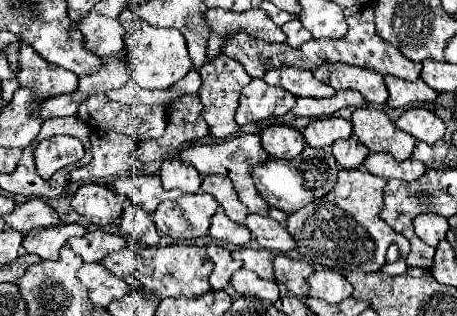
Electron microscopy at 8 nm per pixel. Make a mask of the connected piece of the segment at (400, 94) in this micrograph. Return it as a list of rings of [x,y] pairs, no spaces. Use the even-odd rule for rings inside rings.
[[[384,76],[384,82],[390,92],[386,102],[390,108],[404,108],[416,102],[432,102],[438,96],[438,92],[428,88],[420,78],[416,82],[406,82],[396,76]]]

